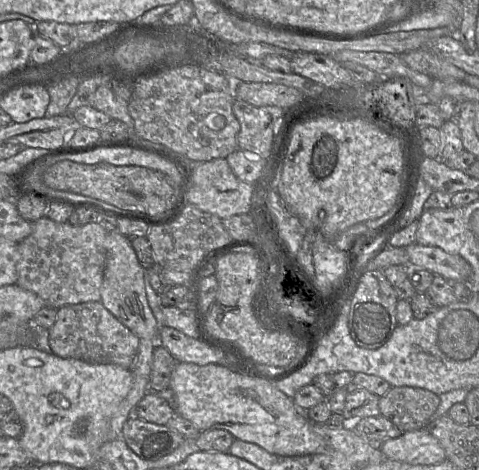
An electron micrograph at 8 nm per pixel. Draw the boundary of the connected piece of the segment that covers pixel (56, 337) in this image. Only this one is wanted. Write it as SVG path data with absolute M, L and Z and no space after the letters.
M101 302L65 305L57 309L55 323L48 329L53 354L95 364L130 368L139 348L139 337L118 321Z

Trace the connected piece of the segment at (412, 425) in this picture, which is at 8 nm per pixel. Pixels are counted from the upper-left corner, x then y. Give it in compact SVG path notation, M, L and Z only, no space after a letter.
M391 387L379 398L380 415L402 432L426 428L440 404L439 395L415 387Z

